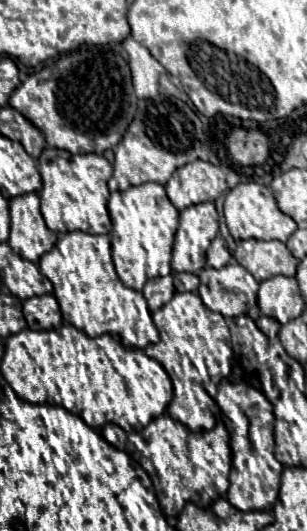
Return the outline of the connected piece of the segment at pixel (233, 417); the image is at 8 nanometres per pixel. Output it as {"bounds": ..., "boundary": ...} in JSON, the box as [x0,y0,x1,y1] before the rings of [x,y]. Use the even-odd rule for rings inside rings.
{"bounds":[215,381,283,511],"boundary":[[[222,381],[218,386],[215,401],[220,409],[220,419],[225,425],[232,453],[230,469],[230,487],[228,487],[228,503],[240,511],[264,511],[272,509],[276,503],[280,487],[283,465],[274,457],[274,413],[272,403],[254,387],[246,383],[230,383]]]}

